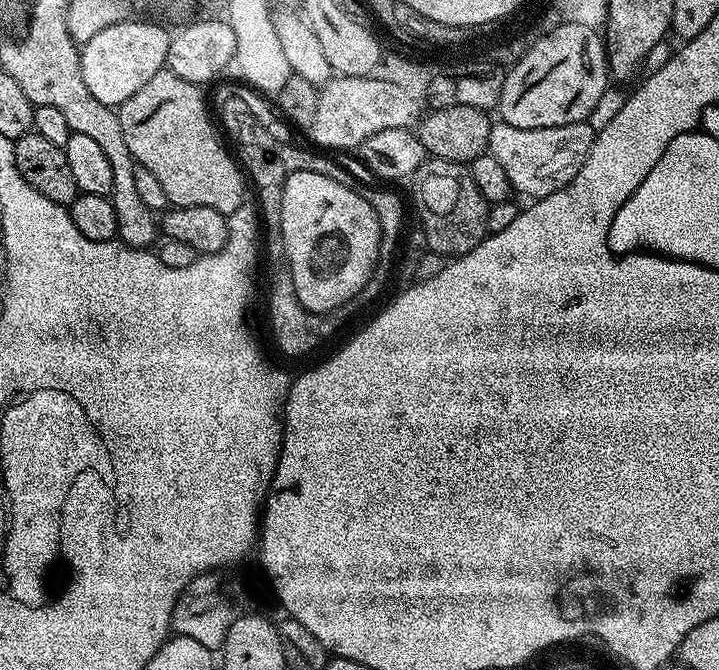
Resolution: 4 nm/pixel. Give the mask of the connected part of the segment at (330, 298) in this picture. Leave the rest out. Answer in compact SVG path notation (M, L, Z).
M302 170L290 174L281 190L281 232L285 254L294 276L298 300L312 312L326 313L336 310L359 294L374 276L380 258L380 226L378 214L366 198L354 194L350 186L334 182L326 174Z

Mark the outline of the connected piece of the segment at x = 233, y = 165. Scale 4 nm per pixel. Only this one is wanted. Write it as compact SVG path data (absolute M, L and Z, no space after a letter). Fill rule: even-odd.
M162 70L154 74L142 90L130 94L130 98L119 105L122 134L137 165L154 174L162 186L169 205L178 208L210 206L230 214L246 203L246 176L234 156L232 161L231 154L220 145L216 137L217 125L212 125L200 92L203 91L197 85L178 78L173 72Z

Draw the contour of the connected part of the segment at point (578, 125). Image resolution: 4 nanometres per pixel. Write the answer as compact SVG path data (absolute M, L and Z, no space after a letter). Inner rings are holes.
M583 120L570 122L566 126L550 126L549 128L519 128L496 122L490 130L487 155L492 156L494 162L498 162L498 166L502 166L509 185L515 191L517 188L522 195L528 196L527 198L539 198L554 194L554 190L562 190L570 183L574 174L582 170L582 162L586 162L586 154L590 154L590 146L595 140L596 132L593 131L591 124Z

